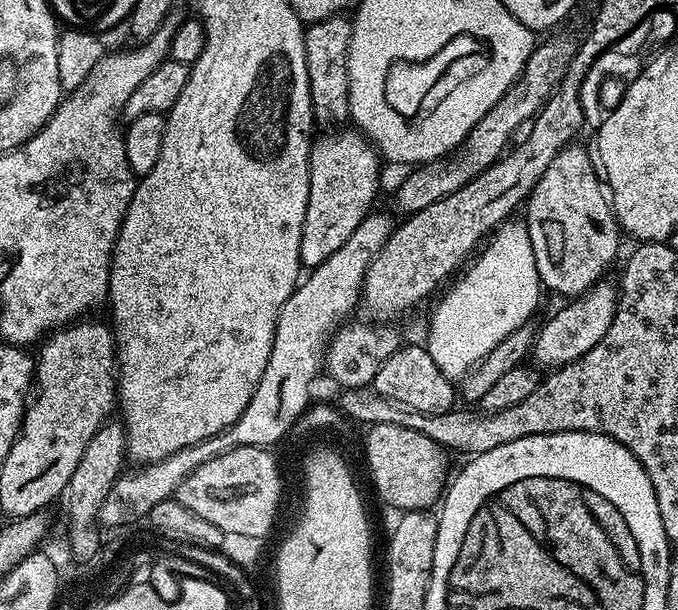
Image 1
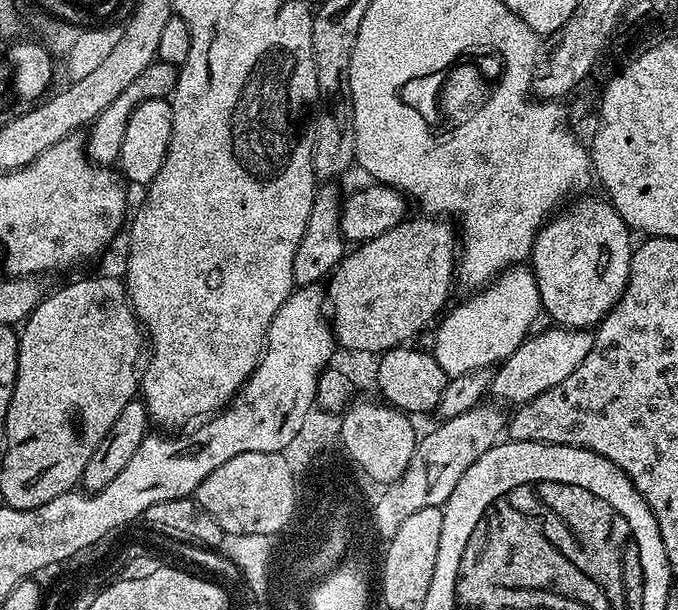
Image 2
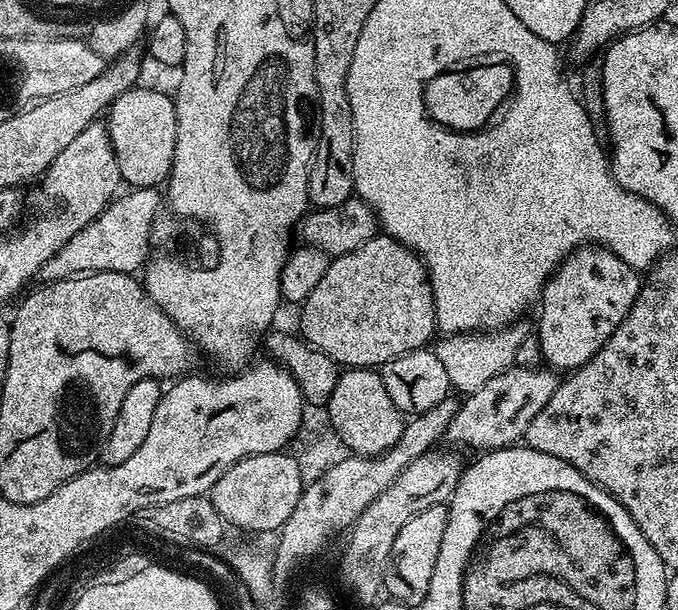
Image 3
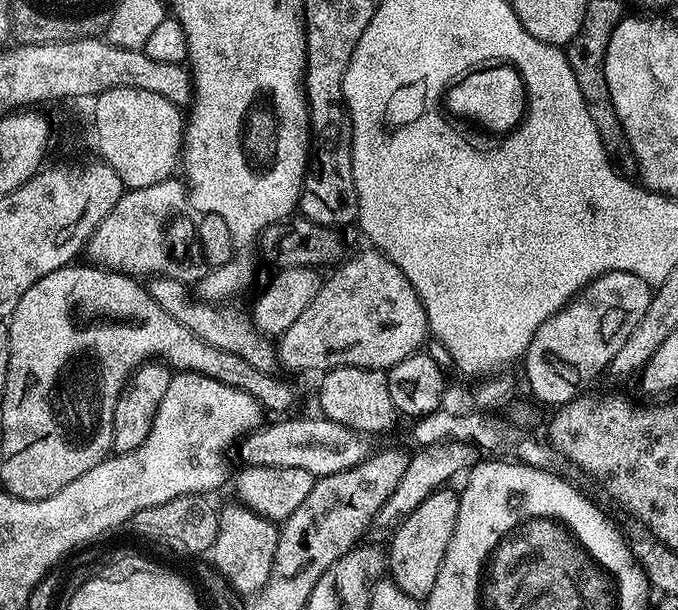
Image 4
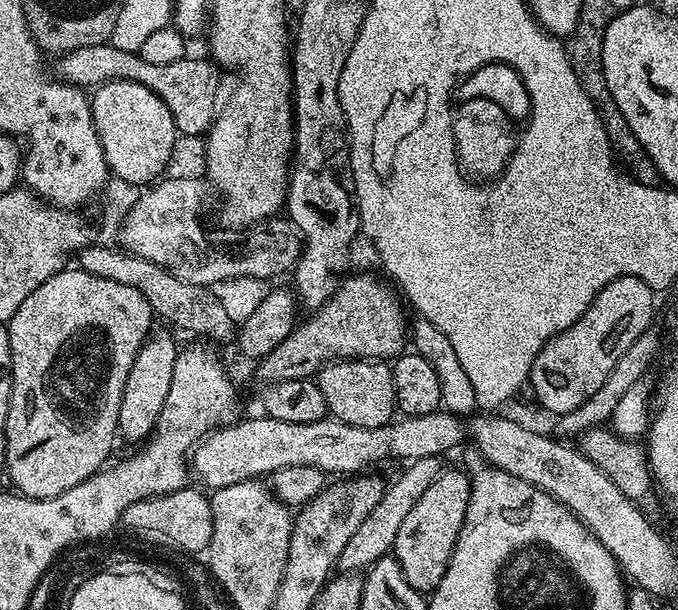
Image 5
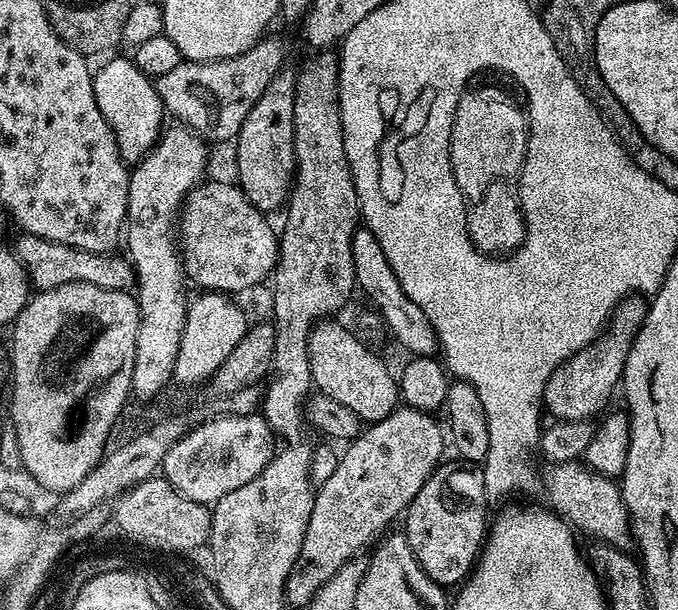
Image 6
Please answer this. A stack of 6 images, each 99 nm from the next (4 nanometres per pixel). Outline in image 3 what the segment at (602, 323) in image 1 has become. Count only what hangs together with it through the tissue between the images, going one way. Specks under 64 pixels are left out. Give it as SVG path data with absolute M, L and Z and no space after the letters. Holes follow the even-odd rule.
M547 366L540 368L507 368L502 374L494 374L486 386L478 386L478 390L467 393L457 407L454 418L446 433L449 445L465 444L473 448L476 454L494 452L497 448L506 448L523 441L526 426L530 426L534 414L550 402L558 383L558 376Z

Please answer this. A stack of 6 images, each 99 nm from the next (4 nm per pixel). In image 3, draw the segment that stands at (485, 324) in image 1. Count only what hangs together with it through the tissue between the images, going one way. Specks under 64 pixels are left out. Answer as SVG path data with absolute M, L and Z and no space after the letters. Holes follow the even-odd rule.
M517 322L483 334L448 336L440 345L435 345L434 351L438 362L442 362L446 370L449 385L457 393L467 394L478 390L478 386L486 386L486 382L494 378L494 374L502 374L507 368L513 367L517 363L516 355L519 354L527 336L530 336L530 328L528 332L524 322Z

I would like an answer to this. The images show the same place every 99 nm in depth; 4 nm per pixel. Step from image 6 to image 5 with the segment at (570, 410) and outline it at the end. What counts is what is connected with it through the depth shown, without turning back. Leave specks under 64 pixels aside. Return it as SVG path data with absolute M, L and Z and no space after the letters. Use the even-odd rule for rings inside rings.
M623 276L614 278L614 282L606 285L594 298L592 305L566 330L562 330L557 336L546 342L542 350L532 363L532 375L530 377L530 388L536 391L536 400L548 412L553 412L553 417L559 418L566 415L570 410L578 410L582 402L590 398L590 394L596 393L610 378L610 370L618 363L618 358L634 346L634 342L643 332L649 331L652 324L652 307L655 306L657 297L652 288L638 279L637 276Z

